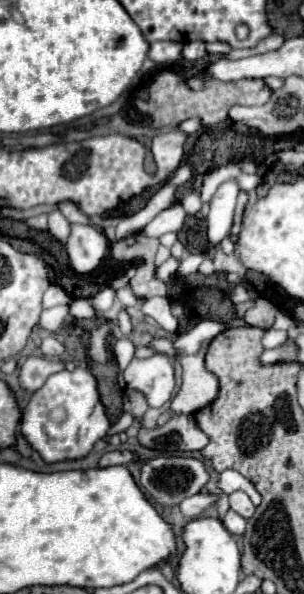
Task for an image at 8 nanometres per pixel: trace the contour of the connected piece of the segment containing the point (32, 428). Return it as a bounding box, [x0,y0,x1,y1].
[20,371,110,461]

